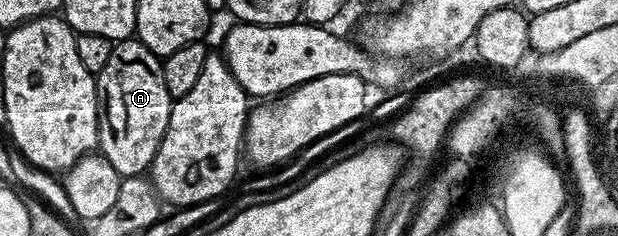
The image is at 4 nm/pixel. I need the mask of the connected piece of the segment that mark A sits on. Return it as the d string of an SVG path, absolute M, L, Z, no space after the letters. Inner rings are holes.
M129 38L113 43L110 59L96 76L96 97L100 103L100 143L99 151L108 159L110 166L118 174L138 176L147 173L152 167L158 146L166 134L170 122L172 95L166 90L166 78L162 78L161 57L154 55L138 38Z

